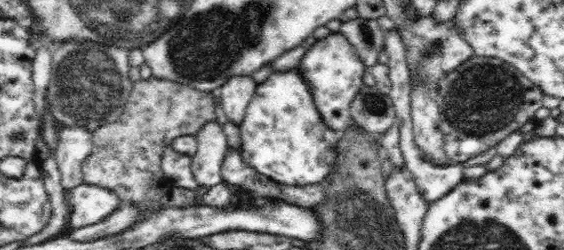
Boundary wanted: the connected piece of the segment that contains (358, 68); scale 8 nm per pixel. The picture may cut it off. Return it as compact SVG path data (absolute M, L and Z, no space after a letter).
M339 32L330 33L325 40L319 40L300 59L299 69L309 85L313 103L327 127L337 132L345 132L353 124L350 107L363 88L366 67L361 63L353 45Z

